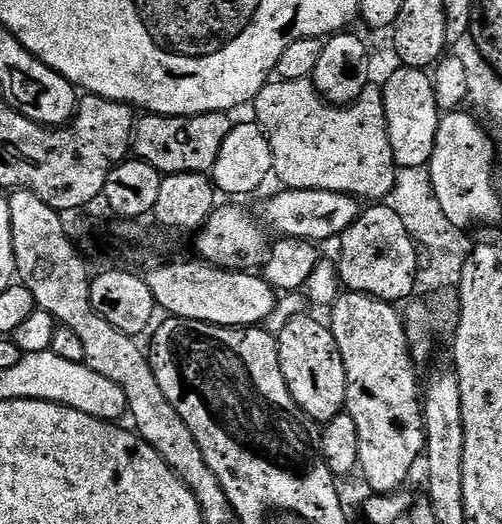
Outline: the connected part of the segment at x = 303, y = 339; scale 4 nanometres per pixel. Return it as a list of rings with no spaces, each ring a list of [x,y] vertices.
[[[301,314],[293,318],[281,334],[276,335],[279,348],[279,364],[283,368],[283,380],[287,380],[287,388],[303,408],[310,420],[324,424],[335,420],[345,408],[347,400],[347,368],[343,364],[343,356],[339,356],[339,344],[335,344],[335,336],[328,325],[317,318],[308,318]]]

